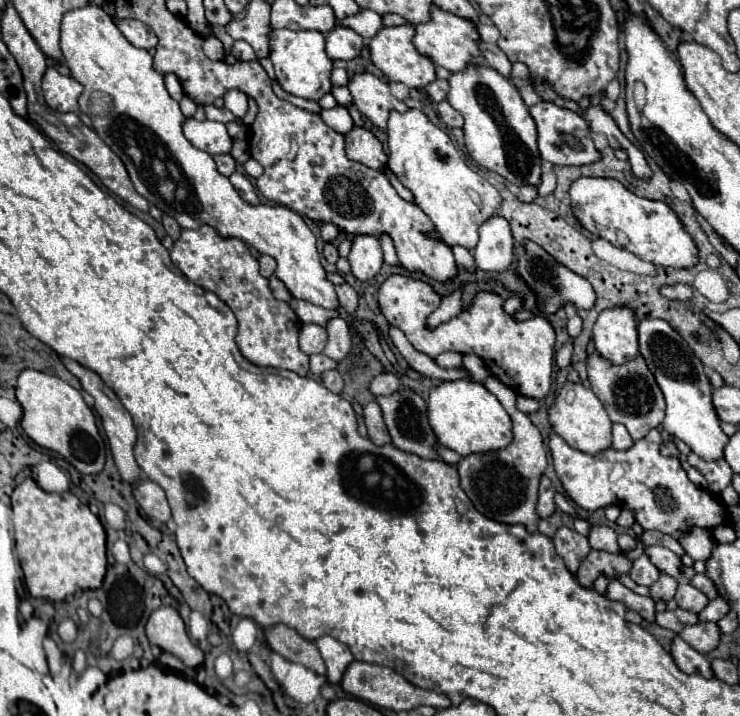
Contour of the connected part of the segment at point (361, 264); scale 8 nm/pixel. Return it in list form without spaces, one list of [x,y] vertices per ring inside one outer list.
[[[360,234],[352,242],[352,250],[348,254],[348,262],[352,274],[358,280],[370,280],[380,272],[382,266],[382,246],[376,236]]]

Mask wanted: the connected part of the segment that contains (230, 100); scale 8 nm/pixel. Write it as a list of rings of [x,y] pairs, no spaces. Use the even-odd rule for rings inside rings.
[[[228,90],[224,94],[224,102],[226,102],[226,108],[236,118],[242,118],[246,114],[246,110],[248,110],[248,96],[242,90]]]

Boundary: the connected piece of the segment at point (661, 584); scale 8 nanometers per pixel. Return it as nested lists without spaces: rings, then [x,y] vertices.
[[[660,574],[660,580],[650,586],[650,596],[656,602],[660,602],[660,600],[666,602],[676,594],[676,586],[678,586],[678,582],[674,578],[670,578],[668,574]]]

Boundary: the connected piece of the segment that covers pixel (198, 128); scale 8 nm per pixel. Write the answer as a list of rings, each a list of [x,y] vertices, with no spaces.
[[[188,118],[184,134],[196,148],[206,150],[208,154],[228,154],[232,150],[232,136],[222,122],[198,122],[194,118]]]

